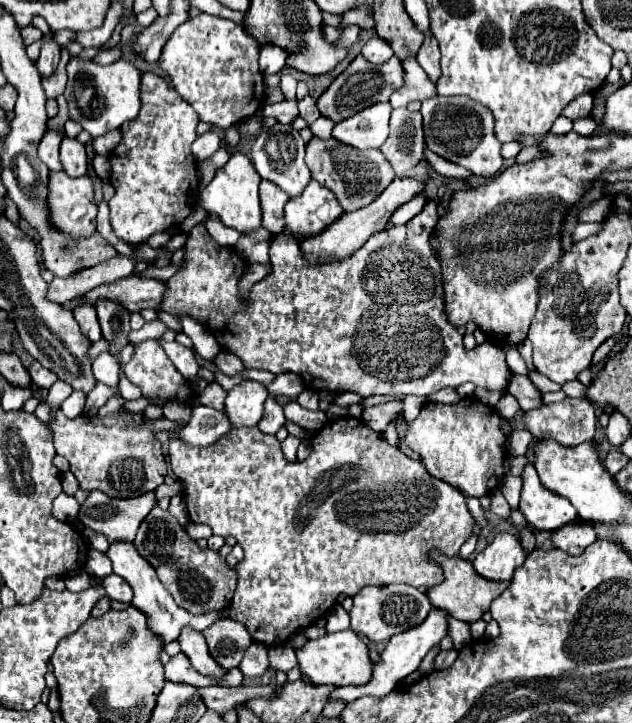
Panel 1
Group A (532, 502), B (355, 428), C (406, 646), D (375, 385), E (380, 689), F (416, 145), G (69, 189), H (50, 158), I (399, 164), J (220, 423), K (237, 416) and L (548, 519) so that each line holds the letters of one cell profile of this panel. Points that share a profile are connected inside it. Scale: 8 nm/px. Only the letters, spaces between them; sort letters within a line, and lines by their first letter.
A L
B
C E
D
F I
G
H
J
K

